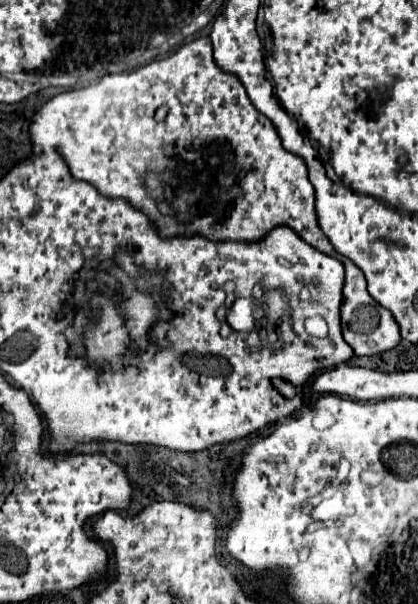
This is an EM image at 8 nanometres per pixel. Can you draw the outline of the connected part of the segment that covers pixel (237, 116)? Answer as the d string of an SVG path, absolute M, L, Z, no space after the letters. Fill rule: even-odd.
M209 37L191 39L181 43L181 47L171 53L165 59L157 59L153 63L147 63L131 73L121 73L121 75L105 75L99 83L71 89L65 93L55 95L49 99L33 117L31 125L31 141L35 145L35 151L41 151L43 147L57 147L57 151L63 155L63 159L69 165L69 171L75 179L87 181L95 185L103 195L107 197L123 197L137 209L141 209L145 215L153 221L159 229L161 237L171 237L171 235L187 235L187 233L205 233L205 237L211 239L241 239L241 241L259 241L267 231L271 231L277 225L287 225L301 239L305 239L309 245L315 249L337 257L345 265L345 287L343 287L343 303L341 303L341 327L343 327L343 337L345 341L353 347L355 355L377 355L383 351L389 351L399 345L401 333L397 327L397 321L385 307L381 307L367 291L365 277L361 275L361 269L351 261L345 259L345 255L339 255L335 247L329 243L327 235L321 231L315 215L315 191L311 181L307 179L307 165L301 157L289 153L283 149L281 139L273 127L273 123L261 115L249 97L245 95L245 87L241 87L241 81L235 75L223 73L215 61L213 61L213 51L211 51L211 41ZM167 105L169 113L163 121L155 121L153 113L161 107ZM211 145L229 145L229 151L233 155L233 169L235 177L241 187L241 199L233 199L233 207L229 207L229 215L225 219L217 219L217 215L209 215L205 207L199 207L197 215L189 221L181 221L179 217L173 219L173 215L162 215L155 203L155 199L149 195L145 177L151 173L165 173L169 171L173 177L179 173L177 171L177 157L189 157L197 167L201 167L199 181L209 181L209 175L205 175L205 159L197 159L197 151L201 147L211 147Z

